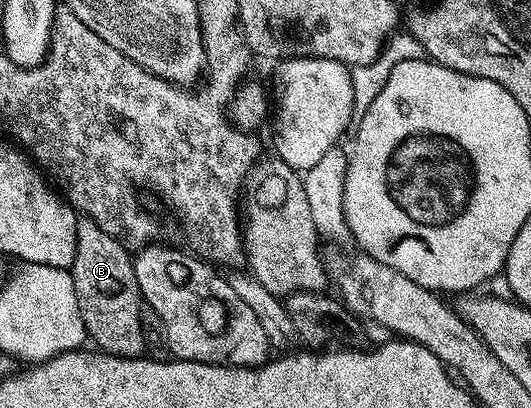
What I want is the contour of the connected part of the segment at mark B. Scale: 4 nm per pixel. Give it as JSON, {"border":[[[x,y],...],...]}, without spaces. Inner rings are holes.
{"border":[[[88,218],[77,221],[77,245],[71,269],[75,282],[75,298],[79,298],[79,314],[85,323],[85,334],[108,356],[141,358],[145,352],[145,332],[141,329],[143,301],[135,278],[133,256],[107,230]]]}

